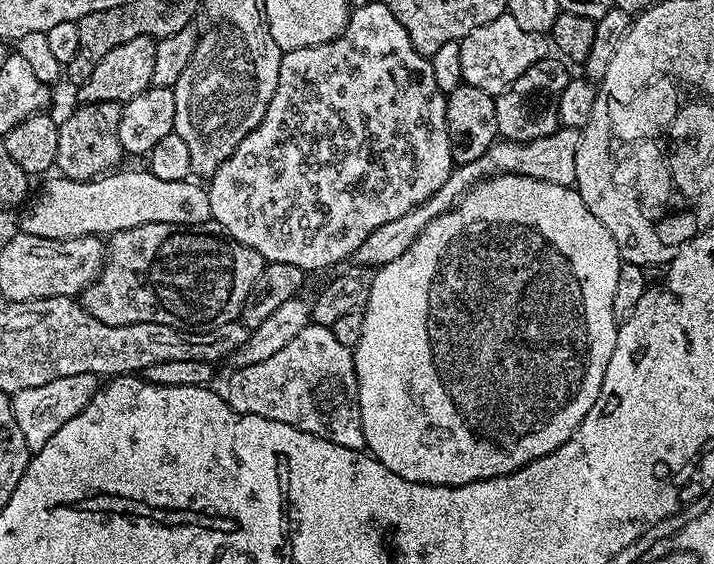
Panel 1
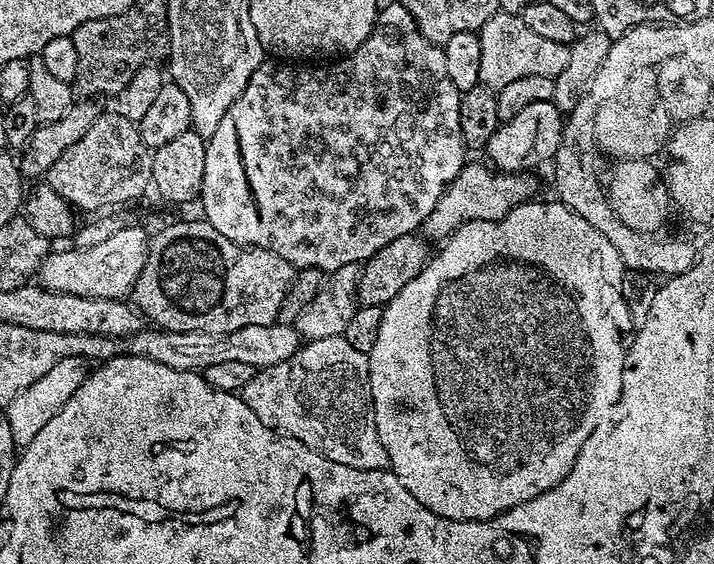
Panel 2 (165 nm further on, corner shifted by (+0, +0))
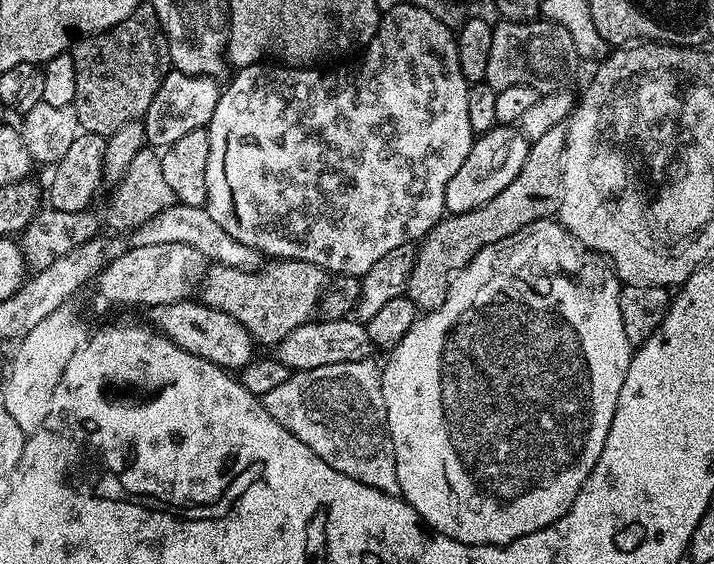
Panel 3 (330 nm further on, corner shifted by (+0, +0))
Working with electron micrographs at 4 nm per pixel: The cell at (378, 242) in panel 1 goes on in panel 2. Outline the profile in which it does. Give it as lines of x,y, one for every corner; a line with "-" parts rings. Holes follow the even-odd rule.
465,163
464,169
444,187
442,198
438,198
434,210
430,210
423,222
425,241
443,242
455,234
462,224
471,220
501,220
512,208
529,203
540,188
531,171
501,172
484,164

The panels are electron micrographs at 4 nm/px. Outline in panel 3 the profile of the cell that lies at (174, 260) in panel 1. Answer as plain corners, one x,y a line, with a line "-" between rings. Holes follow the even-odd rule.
273,259
261,263
253,272
238,270
234,266
212,264
198,285
198,296
206,306
217,308
240,322
257,345
275,346
282,342
282,338
286,338
286,334
290,334
290,330
298,330
298,326
307,324
317,315
320,296
325,287
326,273
323,268
314,266
314,262

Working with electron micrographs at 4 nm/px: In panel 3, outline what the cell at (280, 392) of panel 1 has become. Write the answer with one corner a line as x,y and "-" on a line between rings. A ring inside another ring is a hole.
369,358
354,362
334,362
334,366
318,366
314,370
292,372
286,382
282,382
282,386
274,386
274,390
270,390
270,394
262,399
270,418
274,418
278,426
290,430
290,434
294,434
298,442
310,446
310,450
314,450
314,454
322,458
326,466
366,486
377,488
391,496
400,496
394,446
388,433
388,411
382,398
382,368
374,361
375,359

